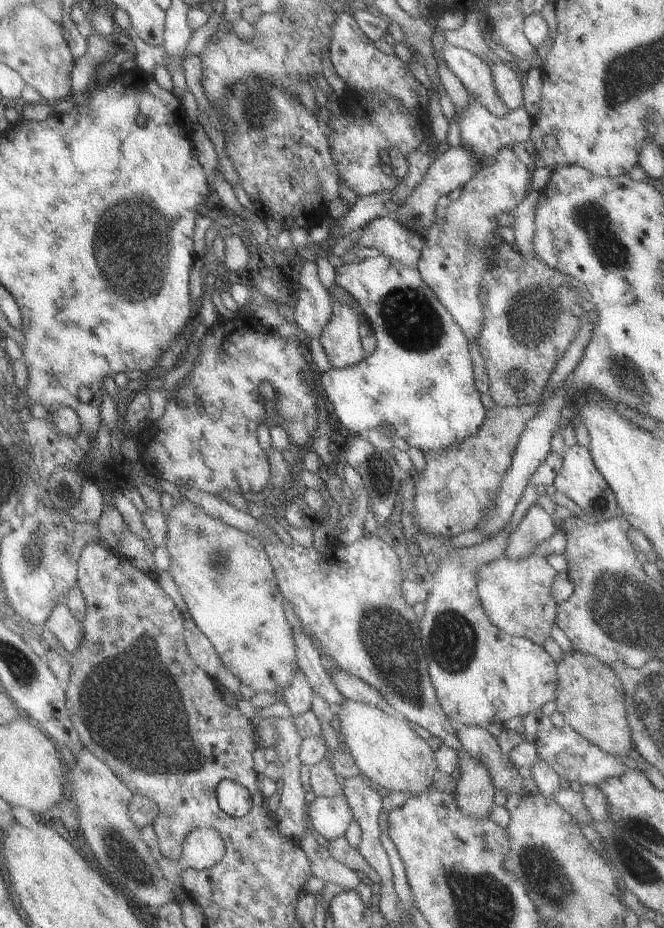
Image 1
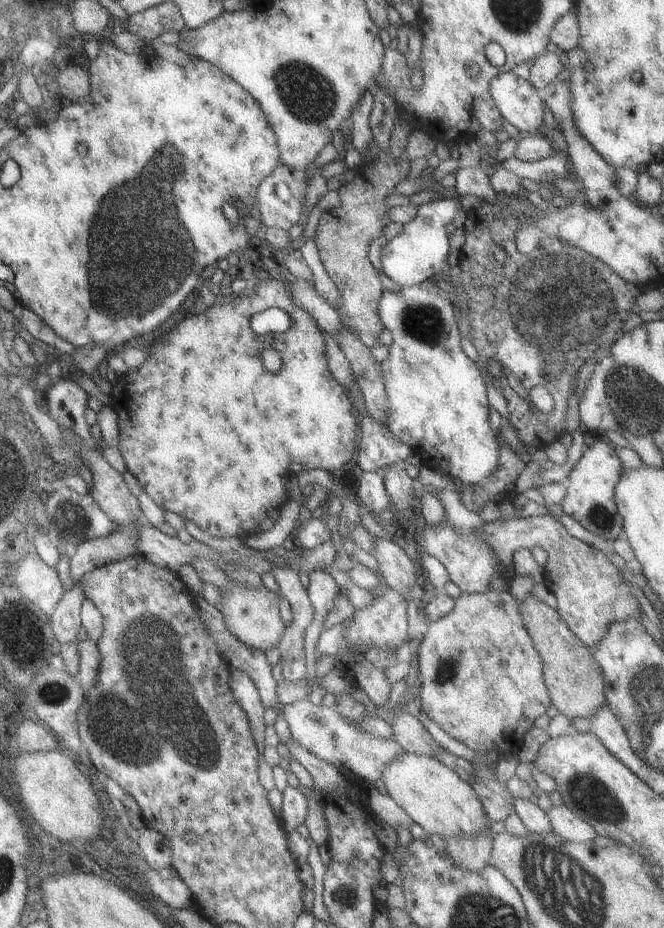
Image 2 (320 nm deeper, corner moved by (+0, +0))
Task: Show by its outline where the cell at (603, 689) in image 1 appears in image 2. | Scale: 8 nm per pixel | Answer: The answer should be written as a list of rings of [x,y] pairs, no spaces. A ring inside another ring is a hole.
[[[530,592],[523,600],[516,602],[531,644],[541,658],[542,679],[550,704],[569,720],[591,716],[598,706],[605,705],[602,674],[593,660],[592,648],[585,646],[567,628],[555,609],[536,599]]]

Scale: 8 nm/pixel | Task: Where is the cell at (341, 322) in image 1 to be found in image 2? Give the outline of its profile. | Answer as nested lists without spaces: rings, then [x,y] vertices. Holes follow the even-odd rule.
[[[381,150],[372,161],[361,163],[355,167],[352,170],[353,178],[349,182],[343,183],[336,190],[339,204],[324,210],[320,214],[313,238],[321,264],[325,272],[327,272],[327,276],[329,276],[331,282],[333,282],[339,294],[341,294],[341,306],[337,310],[341,324],[355,333],[367,348],[371,348],[377,343],[377,335],[384,328],[381,319],[378,317],[377,308],[378,300],[384,289],[381,288],[378,272],[369,263],[369,259],[367,259],[368,244],[380,236],[381,232],[383,232],[383,227],[391,222],[387,217],[390,207],[385,203],[385,197],[393,193],[392,190],[395,186],[405,179],[409,162],[410,160],[404,152],[398,158],[395,158],[392,157],[389,151],[386,153]]]

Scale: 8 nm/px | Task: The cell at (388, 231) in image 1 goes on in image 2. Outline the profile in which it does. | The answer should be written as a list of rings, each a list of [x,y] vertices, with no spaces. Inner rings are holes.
[[[461,196],[437,199],[420,204],[413,220],[404,224],[398,236],[386,241],[380,251],[381,271],[401,287],[424,285],[430,279],[445,276],[453,263],[453,255],[447,246],[445,224],[455,212],[461,210]]]

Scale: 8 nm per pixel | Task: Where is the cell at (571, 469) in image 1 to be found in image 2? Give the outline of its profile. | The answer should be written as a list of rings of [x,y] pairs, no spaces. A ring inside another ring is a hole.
[[[591,436],[587,441],[587,450],[581,453],[567,477],[563,479],[566,493],[561,500],[561,510],[576,520],[589,532],[608,540],[610,543],[622,532],[622,520],[616,511],[613,491],[622,473],[614,448],[600,436]]]

